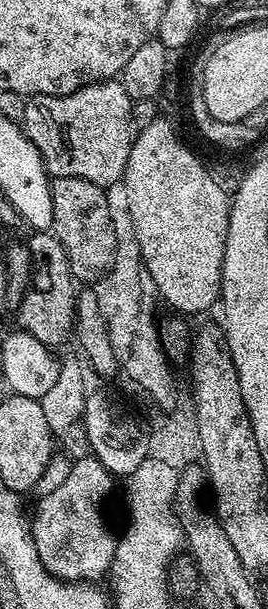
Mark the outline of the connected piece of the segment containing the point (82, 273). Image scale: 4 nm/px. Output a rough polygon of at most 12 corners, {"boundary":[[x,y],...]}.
{"boundary":[[53,178],[53,228],[78,283],[119,261],[104,189]]}

